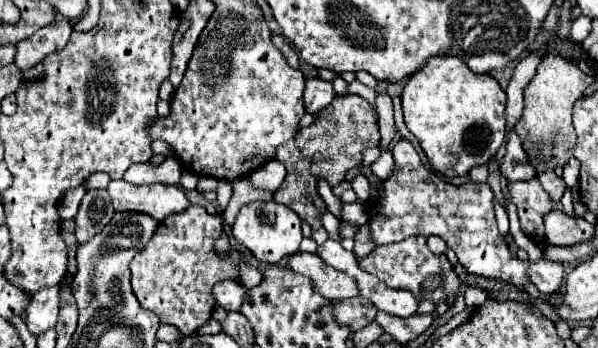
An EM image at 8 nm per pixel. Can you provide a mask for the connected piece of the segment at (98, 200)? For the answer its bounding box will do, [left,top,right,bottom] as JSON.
[76,189,114,241]

